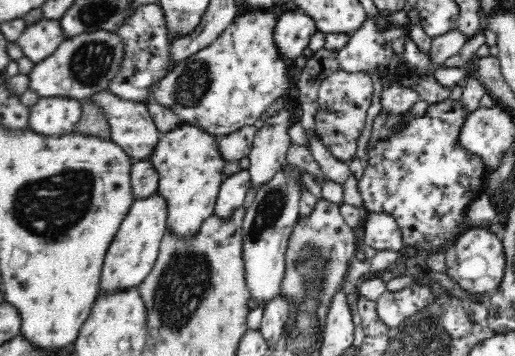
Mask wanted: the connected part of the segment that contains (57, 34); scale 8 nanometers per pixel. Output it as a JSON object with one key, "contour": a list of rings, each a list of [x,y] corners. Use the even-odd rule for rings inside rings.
{"contour":[[[43,17],[35,24],[27,26],[17,42],[24,56],[37,64],[51,56],[66,40],[66,35],[60,20]]]}

